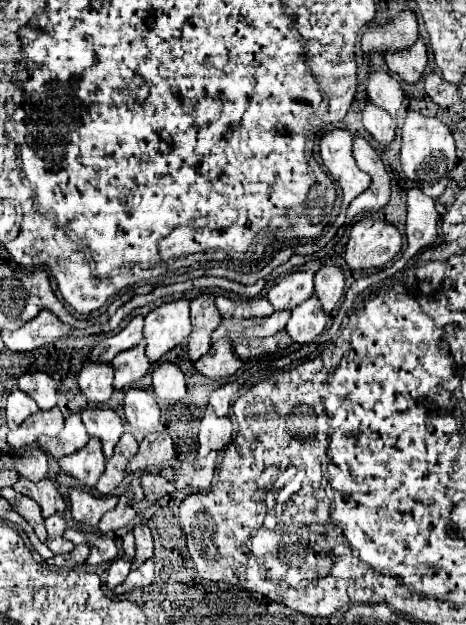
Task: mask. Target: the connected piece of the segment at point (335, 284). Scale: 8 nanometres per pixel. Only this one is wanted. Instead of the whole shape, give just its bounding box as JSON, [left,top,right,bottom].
[314,268,344,314]

